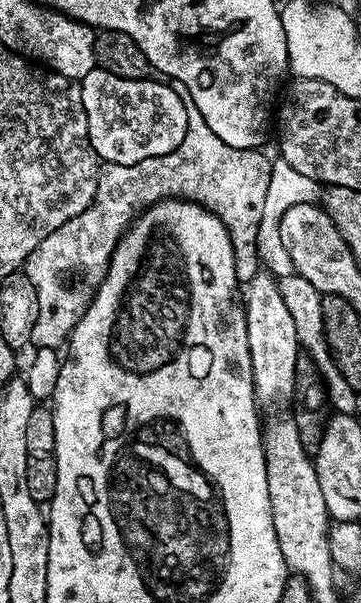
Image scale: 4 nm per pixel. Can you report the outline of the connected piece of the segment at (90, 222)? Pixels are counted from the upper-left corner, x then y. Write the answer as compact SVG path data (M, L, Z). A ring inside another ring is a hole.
M192 115L188 119L187 134L183 142L168 154L156 155L155 158L143 159L135 165L122 166L103 164L98 170L96 195L92 203L80 215L68 219L64 227L52 231L48 239L28 255L24 272L32 287L36 287L36 299L40 303L40 315L32 327L31 344L40 349L61 350L70 340L70 332L78 325L89 304L89 294L76 287L71 281L72 273L79 269L82 273L92 273L93 280L101 280L106 274L106 266L110 264L110 256L118 246L118 240L130 228L130 222L150 205L157 201L171 199L189 199L206 206L210 212L216 214L224 223L228 235L232 239L232 259L236 259L236 277L240 283L251 281L260 271L258 255L258 232L264 215L264 199L268 196L268 179L272 179L271 158L265 157L262 149L237 149L228 147L214 133L208 123L204 123L200 116Z

